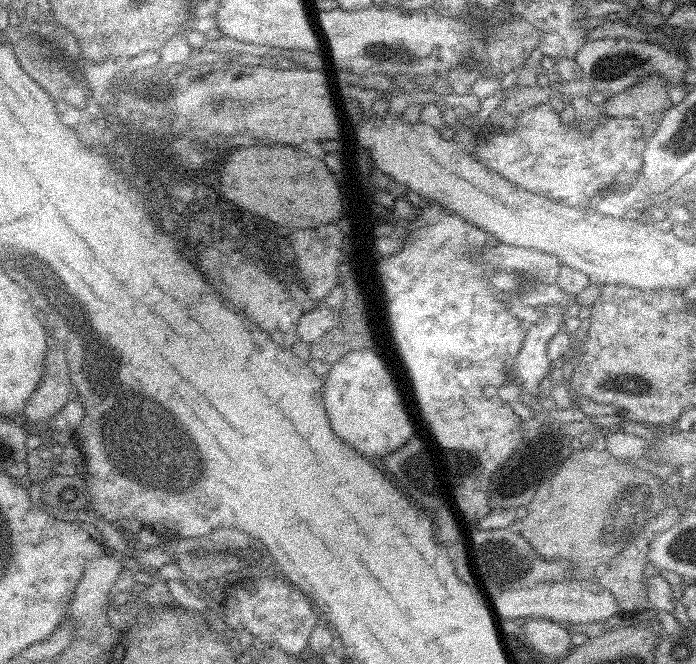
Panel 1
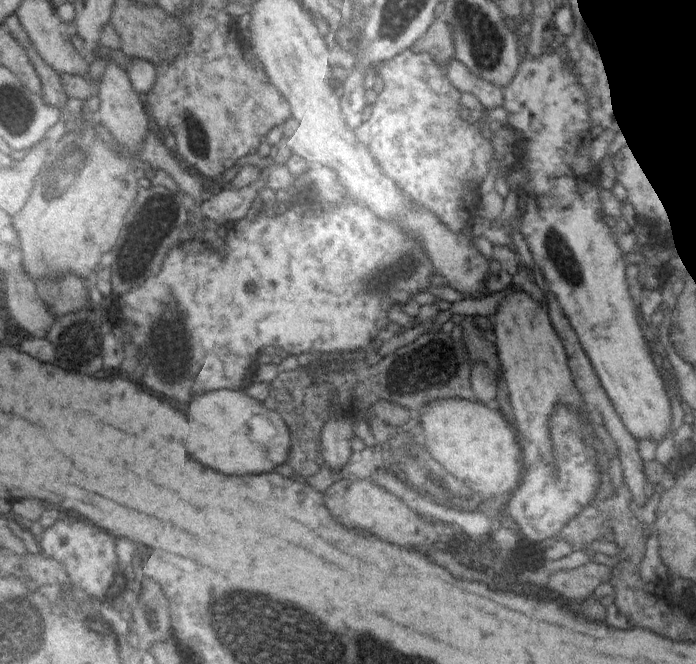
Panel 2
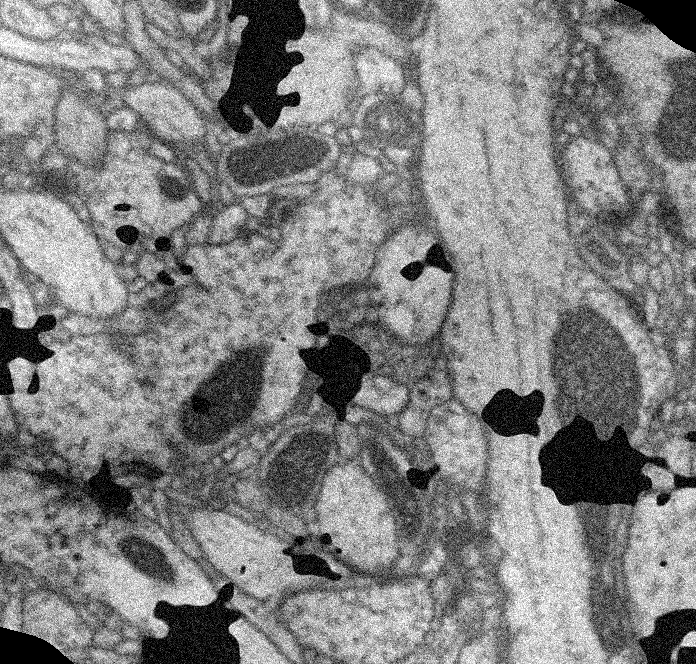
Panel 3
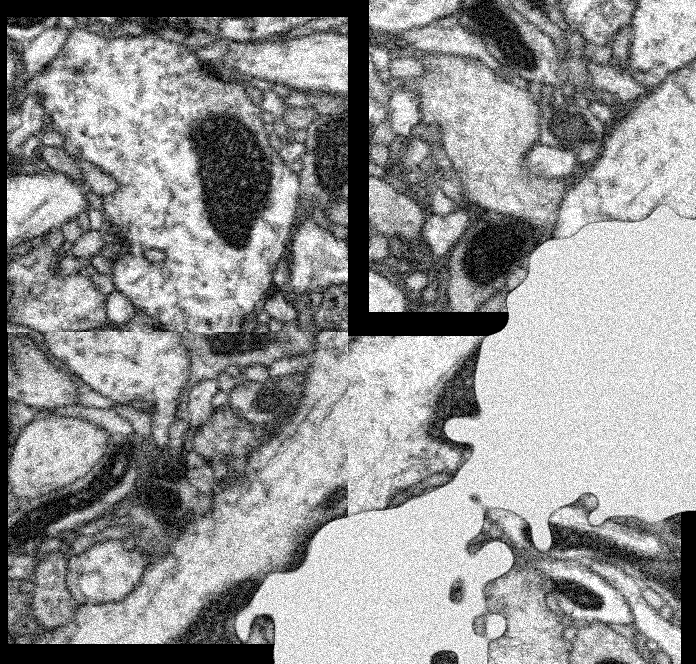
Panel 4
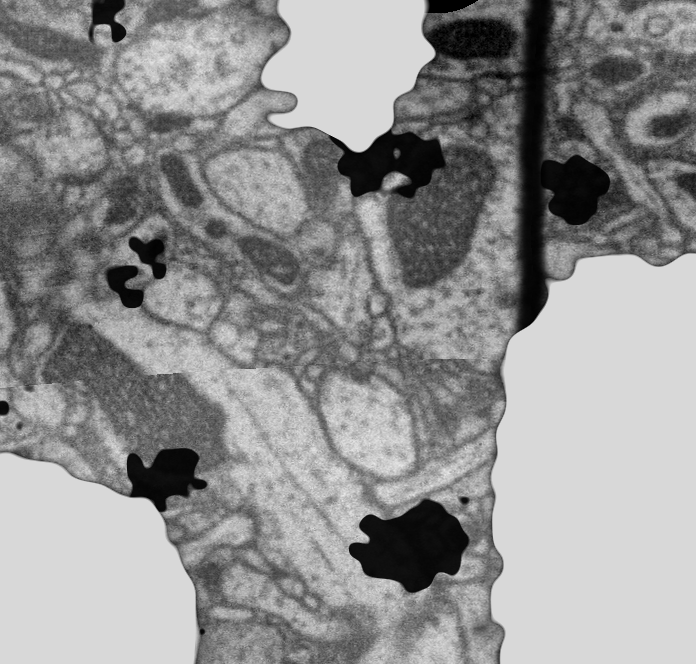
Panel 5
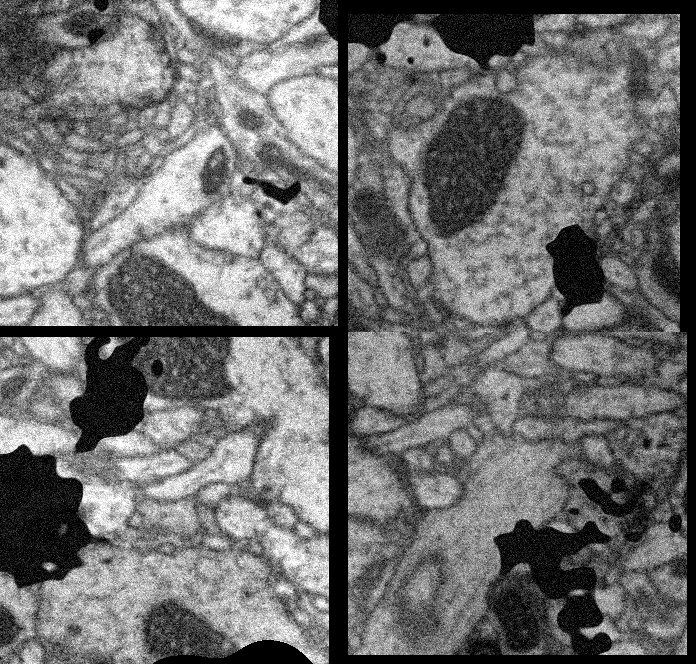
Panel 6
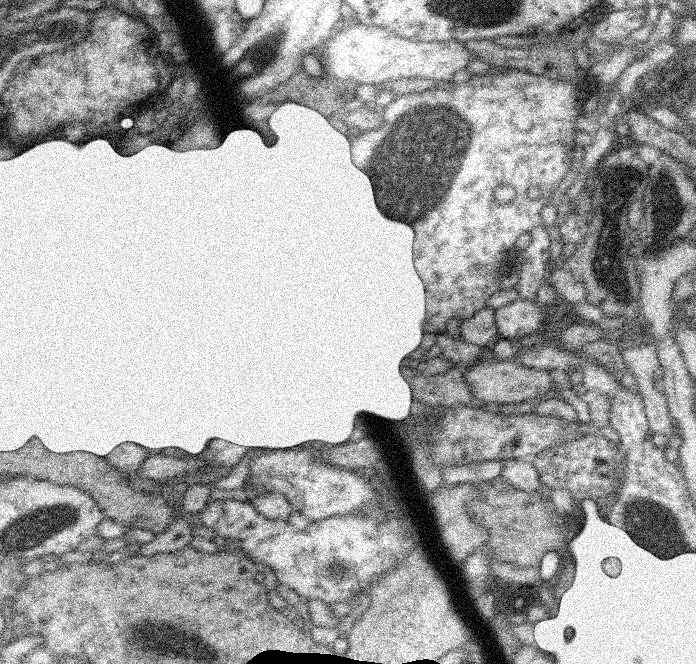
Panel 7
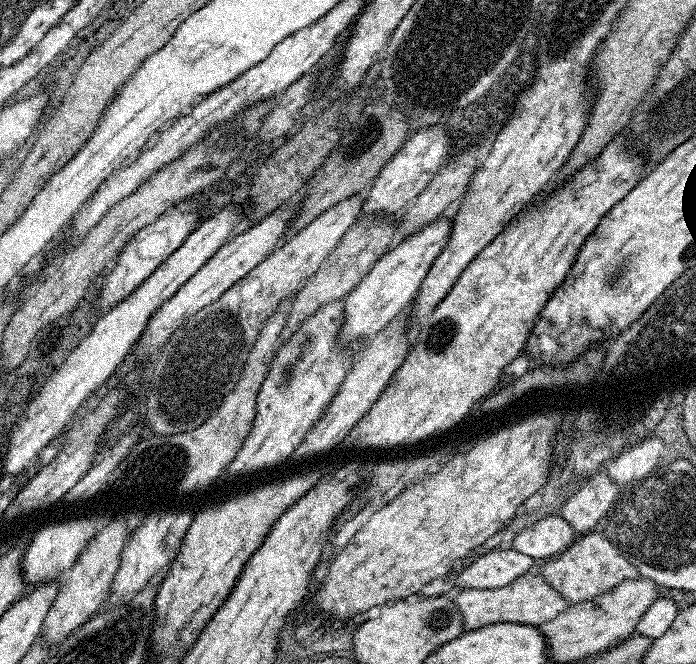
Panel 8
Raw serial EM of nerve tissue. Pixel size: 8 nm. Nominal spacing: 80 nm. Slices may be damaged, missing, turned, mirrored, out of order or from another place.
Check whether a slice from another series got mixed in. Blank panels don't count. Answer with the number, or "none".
8

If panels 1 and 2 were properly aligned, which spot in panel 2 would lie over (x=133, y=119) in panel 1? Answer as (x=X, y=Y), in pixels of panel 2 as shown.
(x=589, y=556)

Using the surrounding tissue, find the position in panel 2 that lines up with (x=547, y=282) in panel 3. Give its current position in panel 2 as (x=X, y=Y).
(x=184, y=559)

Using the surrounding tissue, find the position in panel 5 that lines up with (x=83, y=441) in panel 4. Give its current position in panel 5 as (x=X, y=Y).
(x=221, y=165)

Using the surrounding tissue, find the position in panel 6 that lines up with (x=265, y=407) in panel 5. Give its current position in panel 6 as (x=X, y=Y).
(x=262, y=341)

